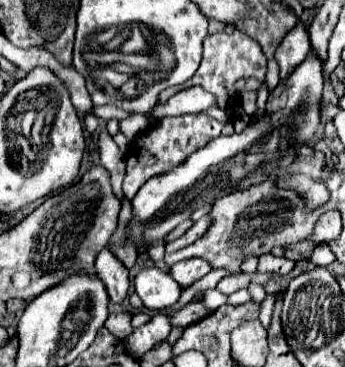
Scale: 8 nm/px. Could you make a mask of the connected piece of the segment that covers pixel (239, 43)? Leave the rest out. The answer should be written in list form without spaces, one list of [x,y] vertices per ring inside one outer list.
[[[233,31],[231,35],[227,33],[217,33],[217,35],[209,35],[203,43],[203,61],[201,61],[201,67],[197,69],[197,73],[185,81],[183,85],[177,85],[177,87],[167,87],[159,101],[167,101],[171,95],[175,95],[177,91],[183,91],[187,87],[195,87],[195,85],[201,85],[203,89],[213,93],[215,95],[215,105],[219,109],[223,109],[227,113],[227,119],[229,123],[233,123],[233,109],[237,105],[237,91],[235,91],[235,83],[237,79],[241,77],[257,77],[255,73],[261,73],[261,77],[265,77],[265,65],[267,65],[267,59],[265,55],[261,53],[261,47],[253,41],[253,39],[247,39],[245,33],[241,31]]]

